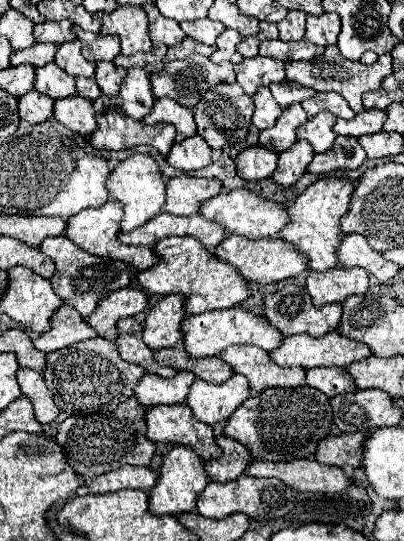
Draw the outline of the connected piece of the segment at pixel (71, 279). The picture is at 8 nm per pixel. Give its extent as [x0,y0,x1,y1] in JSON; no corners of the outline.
[39,236,139,316]

